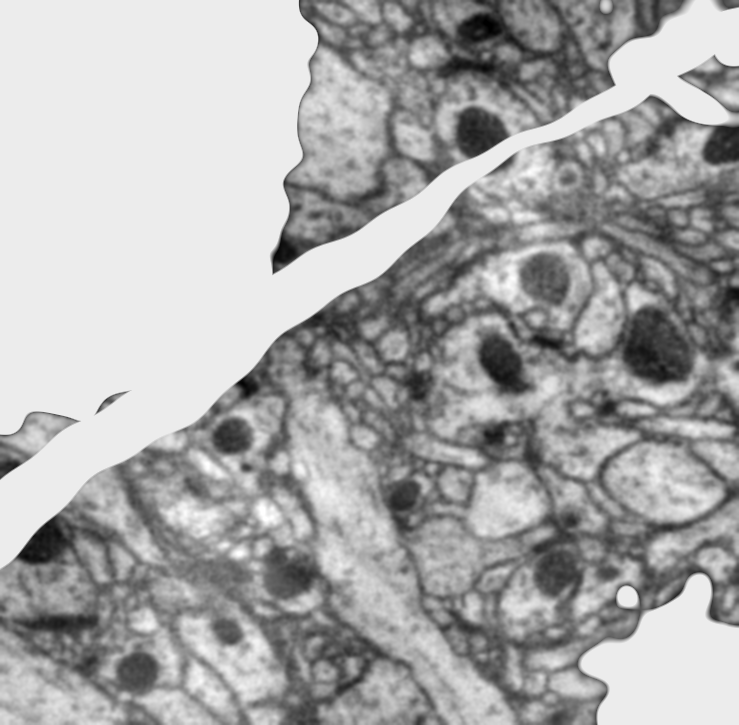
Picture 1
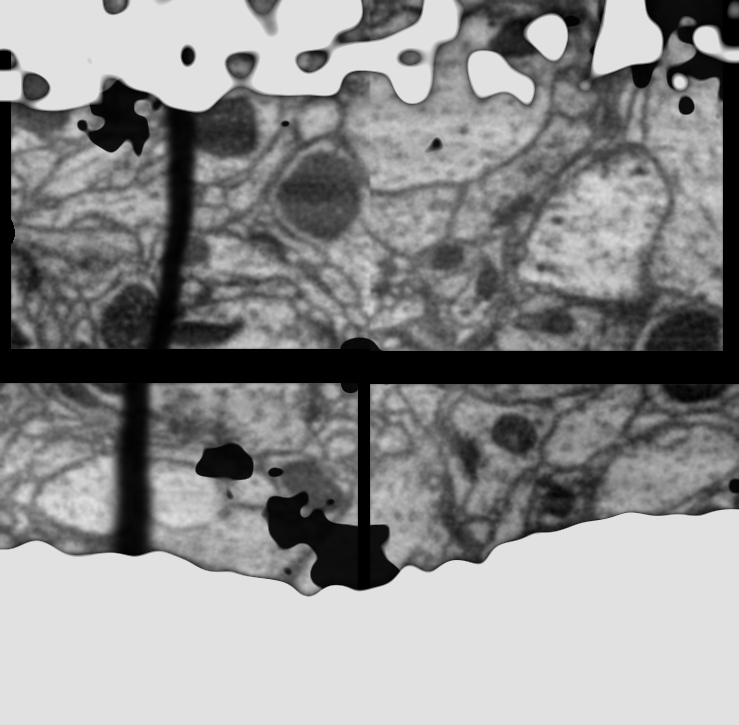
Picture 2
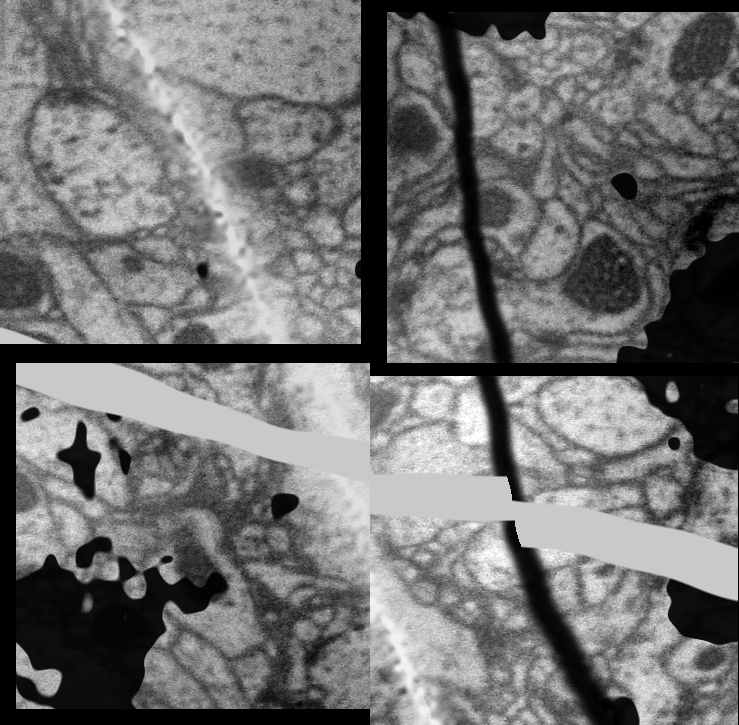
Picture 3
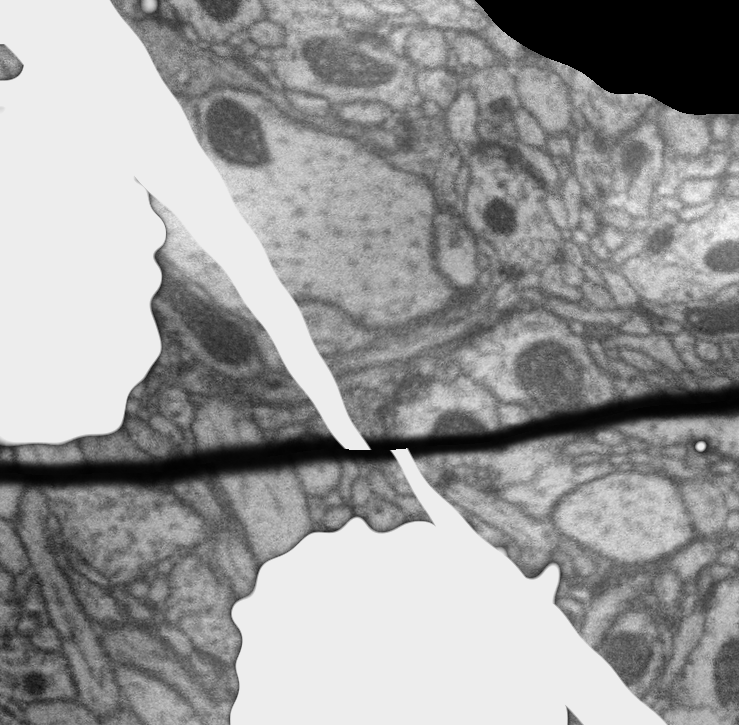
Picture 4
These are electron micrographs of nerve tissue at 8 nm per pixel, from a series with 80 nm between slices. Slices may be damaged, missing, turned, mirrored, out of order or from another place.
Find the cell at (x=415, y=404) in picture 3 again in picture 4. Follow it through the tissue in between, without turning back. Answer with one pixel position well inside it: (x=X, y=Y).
(x=385, y=522)

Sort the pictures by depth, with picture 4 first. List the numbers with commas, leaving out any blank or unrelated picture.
4, 1, 3, 2

